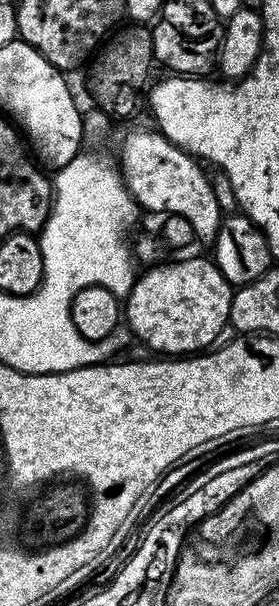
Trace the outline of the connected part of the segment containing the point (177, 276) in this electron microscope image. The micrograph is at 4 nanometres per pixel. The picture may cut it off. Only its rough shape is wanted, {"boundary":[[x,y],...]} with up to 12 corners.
{"boundary":[[215,260],[153,264],[126,325],[156,355],[215,346],[234,286]]}

